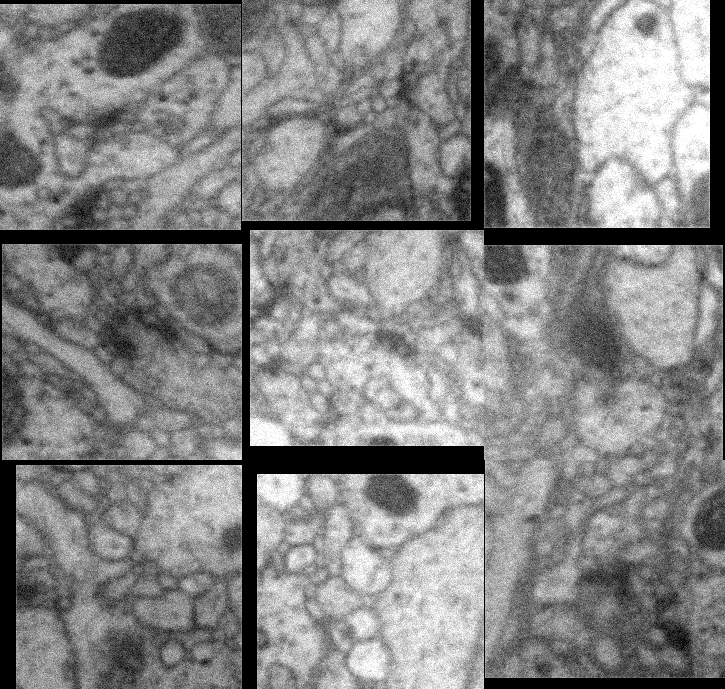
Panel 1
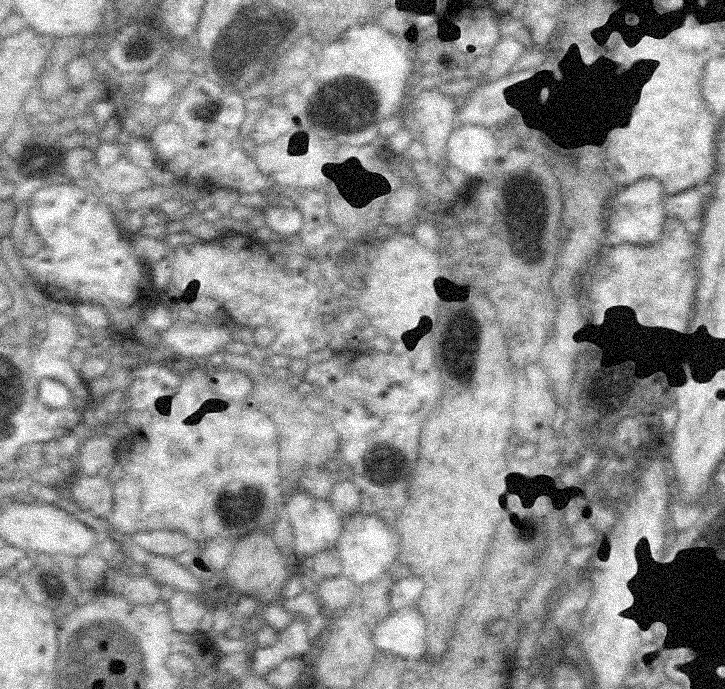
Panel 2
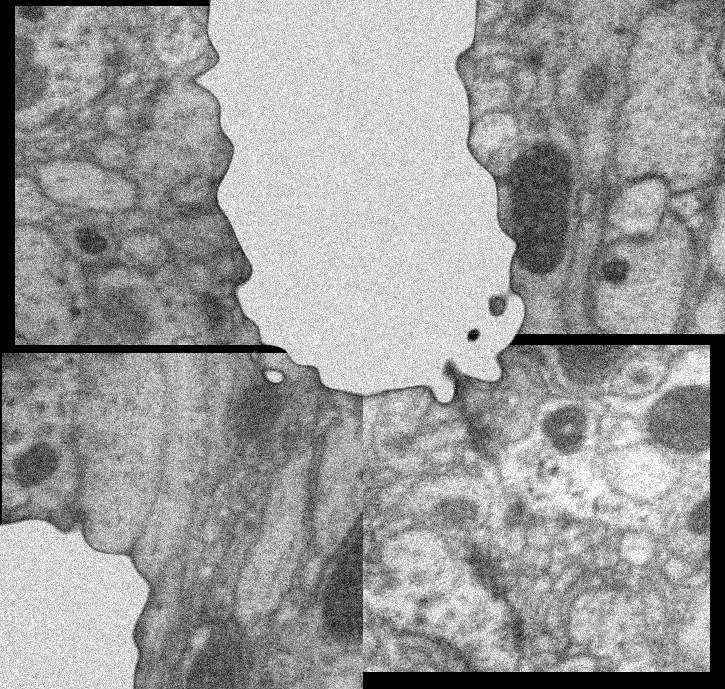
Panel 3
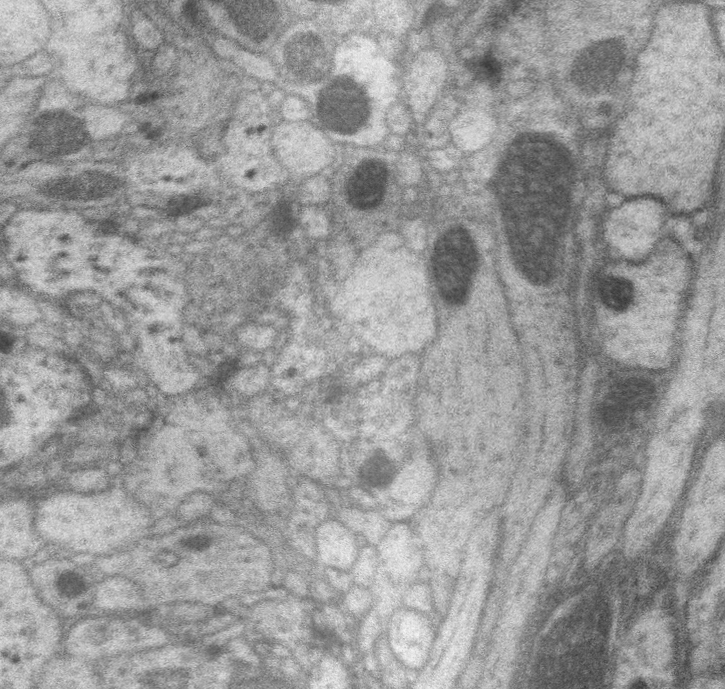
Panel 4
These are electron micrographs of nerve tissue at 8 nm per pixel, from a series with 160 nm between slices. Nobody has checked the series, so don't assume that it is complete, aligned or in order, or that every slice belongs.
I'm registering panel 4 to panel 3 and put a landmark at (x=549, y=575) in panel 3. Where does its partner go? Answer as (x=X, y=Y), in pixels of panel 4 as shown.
(x=207, y=242)

